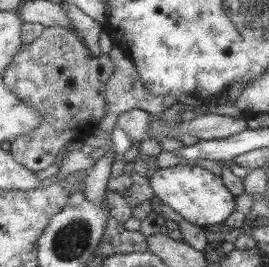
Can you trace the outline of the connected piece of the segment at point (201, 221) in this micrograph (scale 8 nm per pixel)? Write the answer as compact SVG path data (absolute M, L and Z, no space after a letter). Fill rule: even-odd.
M181 163L167 169L159 167L150 180L159 200L199 228L205 229L207 226L223 224L235 213L236 195L225 187L221 176L199 164Z

